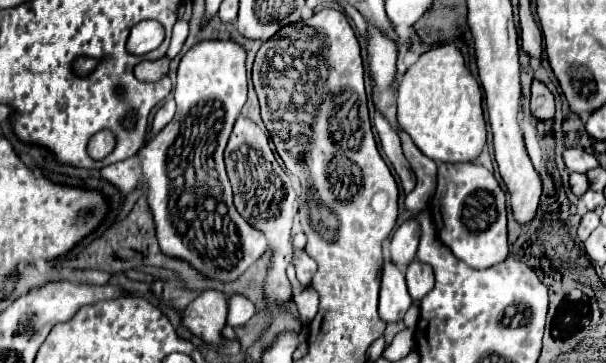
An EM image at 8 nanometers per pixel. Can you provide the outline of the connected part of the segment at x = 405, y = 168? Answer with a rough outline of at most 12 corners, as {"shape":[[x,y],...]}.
{"shape":[[375,110],[373,122],[382,150],[401,178],[403,190],[415,188],[415,176],[403,156],[399,136]]}

